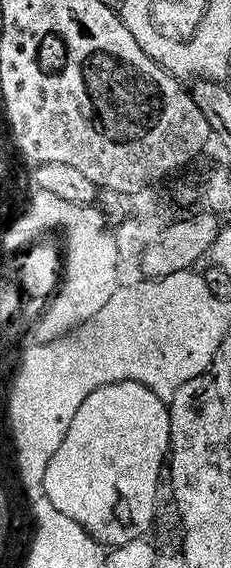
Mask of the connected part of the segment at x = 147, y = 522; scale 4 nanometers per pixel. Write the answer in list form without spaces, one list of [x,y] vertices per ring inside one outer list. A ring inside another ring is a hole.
[[[113,384],[107,388],[96,390],[96,394],[92,394],[92,398],[88,398],[88,402],[84,402],[84,406],[80,406],[80,414],[76,414],[76,418],[72,418],[72,426],[68,430],[60,450],[56,452],[56,456],[49,463],[47,476],[40,484],[40,488],[46,491],[45,499],[53,508],[60,510],[60,514],[68,514],[68,518],[72,518],[74,522],[78,523],[91,538],[97,540],[107,549],[113,550],[124,546],[126,543],[143,539],[147,535],[145,532],[150,532],[153,529],[156,490],[160,482],[160,470],[167,463],[169,454],[170,409],[167,401],[161,400],[152,390],[148,390],[139,384]]]

